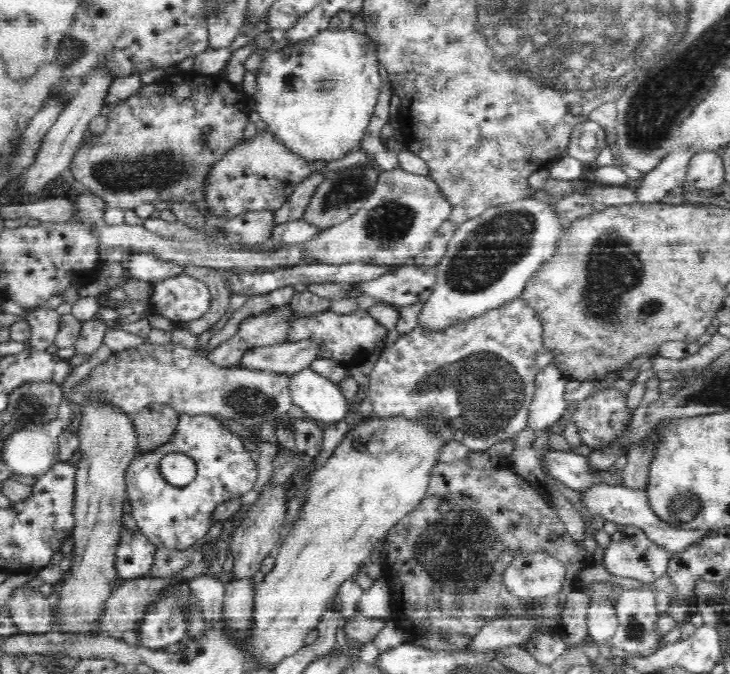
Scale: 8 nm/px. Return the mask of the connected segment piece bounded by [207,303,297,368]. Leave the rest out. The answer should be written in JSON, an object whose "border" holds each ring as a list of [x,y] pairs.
{"border":[[[289,303],[242,318],[238,332],[234,334],[230,354],[209,354],[207,357],[218,366],[234,368],[241,363],[242,355],[248,350],[290,343],[296,316]]]}

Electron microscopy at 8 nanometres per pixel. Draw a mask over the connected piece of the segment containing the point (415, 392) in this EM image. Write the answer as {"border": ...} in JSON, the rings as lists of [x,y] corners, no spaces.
{"border":[[[512,302],[511,305],[504,306],[504,309],[494,310],[492,313],[486,314],[478,320],[468,322],[467,325],[461,325],[457,328],[452,328],[444,334],[438,334],[434,337],[425,337],[414,329],[410,334],[400,336],[395,344],[386,348],[379,356],[378,360],[373,364],[372,371],[369,373],[370,380],[368,384],[369,401],[374,409],[373,417],[378,420],[392,421],[394,418],[403,418],[410,425],[419,426],[430,437],[439,437],[441,442],[458,442],[462,444],[468,452],[472,454],[480,454],[492,448],[494,444],[502,442],[502,440],[513,440],[520,436],[528,428],[528,420],[530,415],[531,403],[533,400],[533,384],[535,370],[542,365],[551,367],[551,357],[543,349],[541,342],[541,327],[540,322],[522,302]]]}

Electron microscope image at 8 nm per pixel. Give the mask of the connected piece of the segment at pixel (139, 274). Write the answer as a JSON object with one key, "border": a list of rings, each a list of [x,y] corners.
{"border":[[[132,253],[128,255],[128,260],[129,275],[134,278],[134,281],[147,282],[151,288],[168,278],[180,275],[183,269],[171,263],[162,262],[147,253]]]}

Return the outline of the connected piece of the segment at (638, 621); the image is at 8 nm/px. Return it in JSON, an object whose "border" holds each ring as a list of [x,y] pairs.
{"border":[[[642,589],[628,590],[620,598],[620,604],[616,606],[620,626],[616,630],[613,646],[624,650],[627,655],[634,654],[634,656],[639,656],[640,658],[654,656],[662,648],[662,634],[658,630],[658,620],[660,620],[661,613],[656,606],[658,606],[658,602],[656,602],[654,592]]]}

